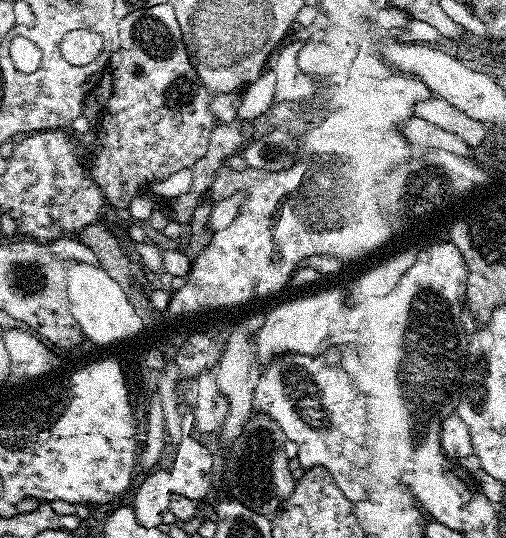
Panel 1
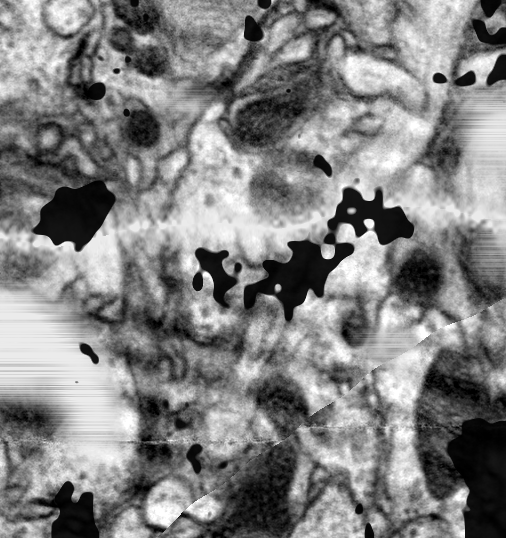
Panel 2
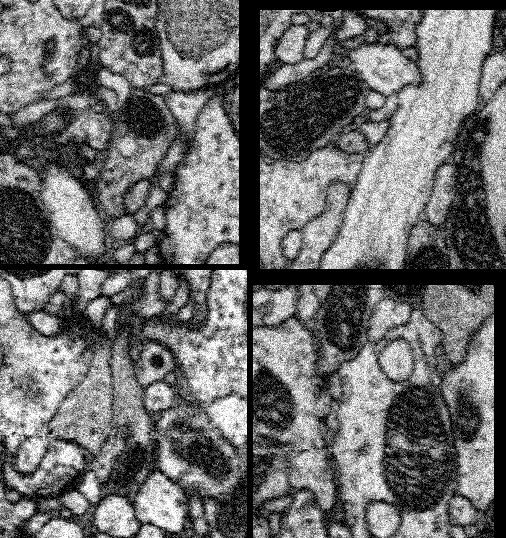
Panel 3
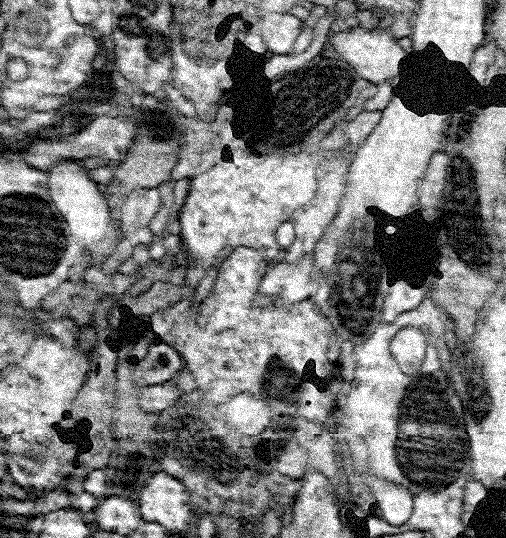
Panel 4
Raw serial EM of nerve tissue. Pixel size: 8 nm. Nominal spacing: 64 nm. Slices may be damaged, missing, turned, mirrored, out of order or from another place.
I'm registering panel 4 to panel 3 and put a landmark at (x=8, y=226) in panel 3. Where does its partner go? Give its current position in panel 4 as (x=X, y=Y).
(x=23, y=232)

